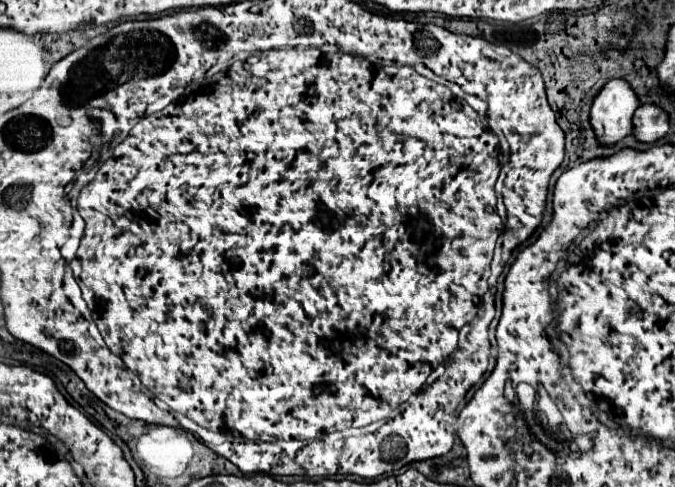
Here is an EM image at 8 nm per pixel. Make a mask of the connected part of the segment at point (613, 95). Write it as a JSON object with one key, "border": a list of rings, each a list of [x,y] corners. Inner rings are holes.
{"border":[[[615,78],[609,80],[603,90],[597,94],[597,98],[593,100],[593,108],[591,108],[591,126],[599,138],[601,144],[615,144],[621,138],[625,138],[627,134],[633,132],[633,112],[639,108],[639,96],[637,92],[631,88],[631,84],[627,80]]]}

